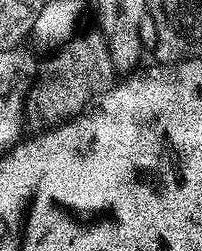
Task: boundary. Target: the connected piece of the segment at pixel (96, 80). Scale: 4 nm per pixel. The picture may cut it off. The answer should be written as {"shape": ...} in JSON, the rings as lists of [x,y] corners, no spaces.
{"shape":[[[99,30],[88,32],[85,36],[77,35],[67,47],[57,51],[55,56],[56,60],[48,64],[52,73],[42,77],[40,84],[31,85],[28,98],[24,102],[27,127],[32,127],[31,131],[36,134],[49,132],[57,124],[63,124],[64,121],[81,115],[97,97],[107,92],[118,80],[116,67],[110,62],[108,42]]]}

